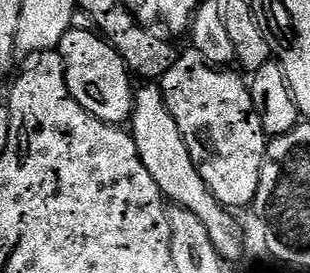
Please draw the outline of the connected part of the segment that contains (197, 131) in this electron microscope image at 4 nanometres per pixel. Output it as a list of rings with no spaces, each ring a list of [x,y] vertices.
[[[187,51],[183,57],[182,54],[175,56],[170,70],[160,78],[160,88],[168,111],[172,111],[172,119],[176,119],[176,127],[180,127],[180,135],[184,135],[184,143],[188,143],[188,151],[200,179],[204,179],[208,191],[212,191],[220,204],[231,211],[239,211],[245,205],[246,208],[253,206],[256,199],[268,138],[258,114],[258,106],[250,94],[249,84],[230,72],[234,71],[212,65],[199,53]]]

